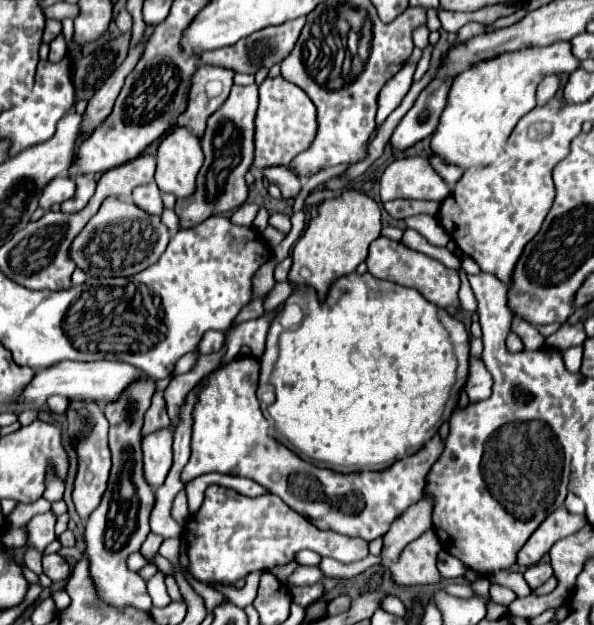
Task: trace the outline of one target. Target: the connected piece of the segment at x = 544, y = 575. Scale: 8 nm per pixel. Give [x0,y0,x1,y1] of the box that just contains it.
[523,563,553,589]

